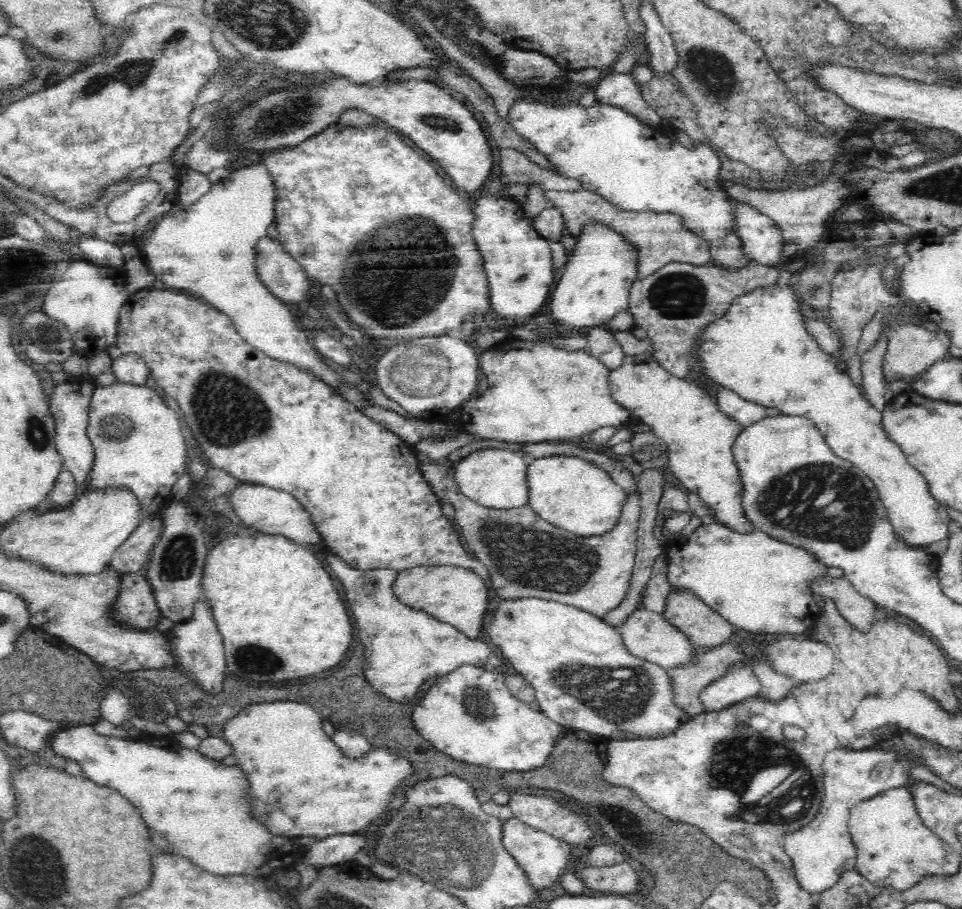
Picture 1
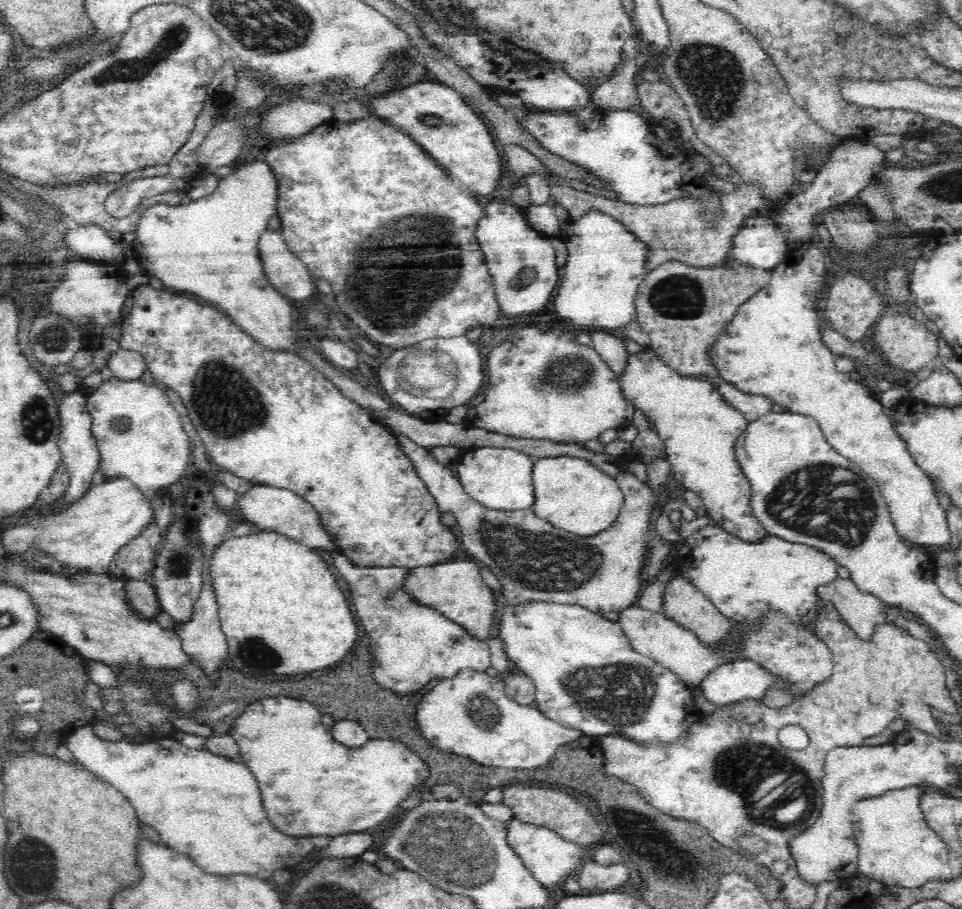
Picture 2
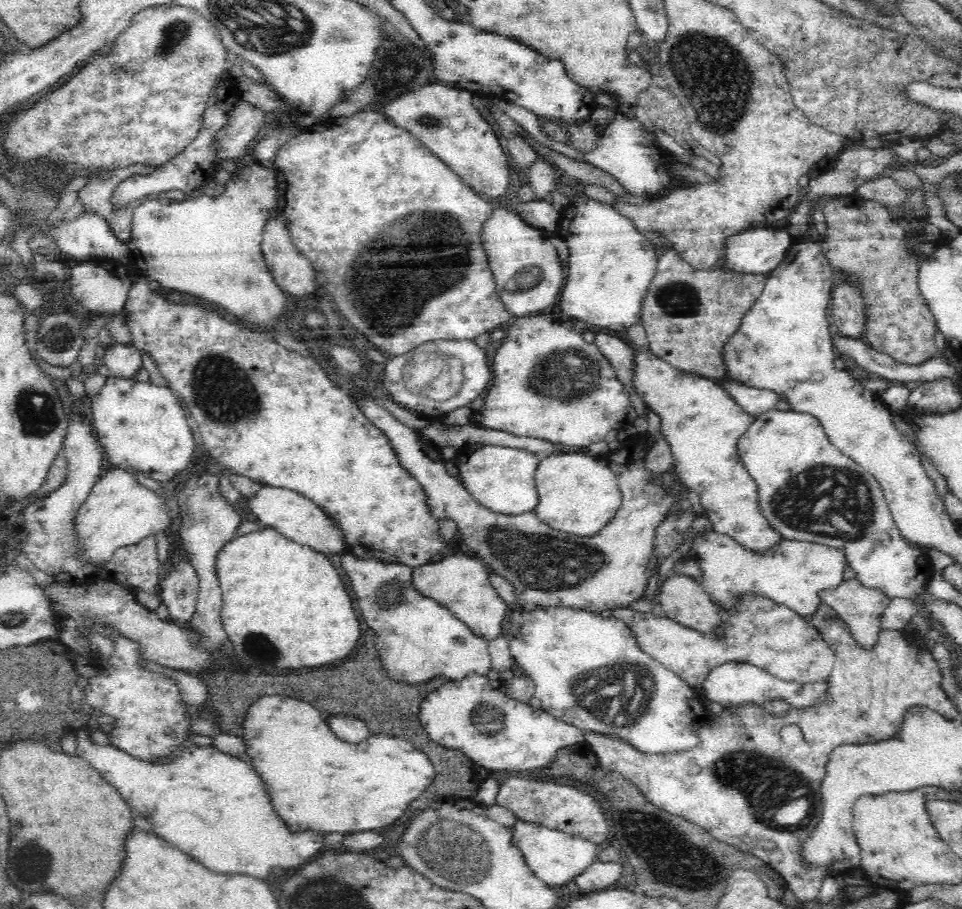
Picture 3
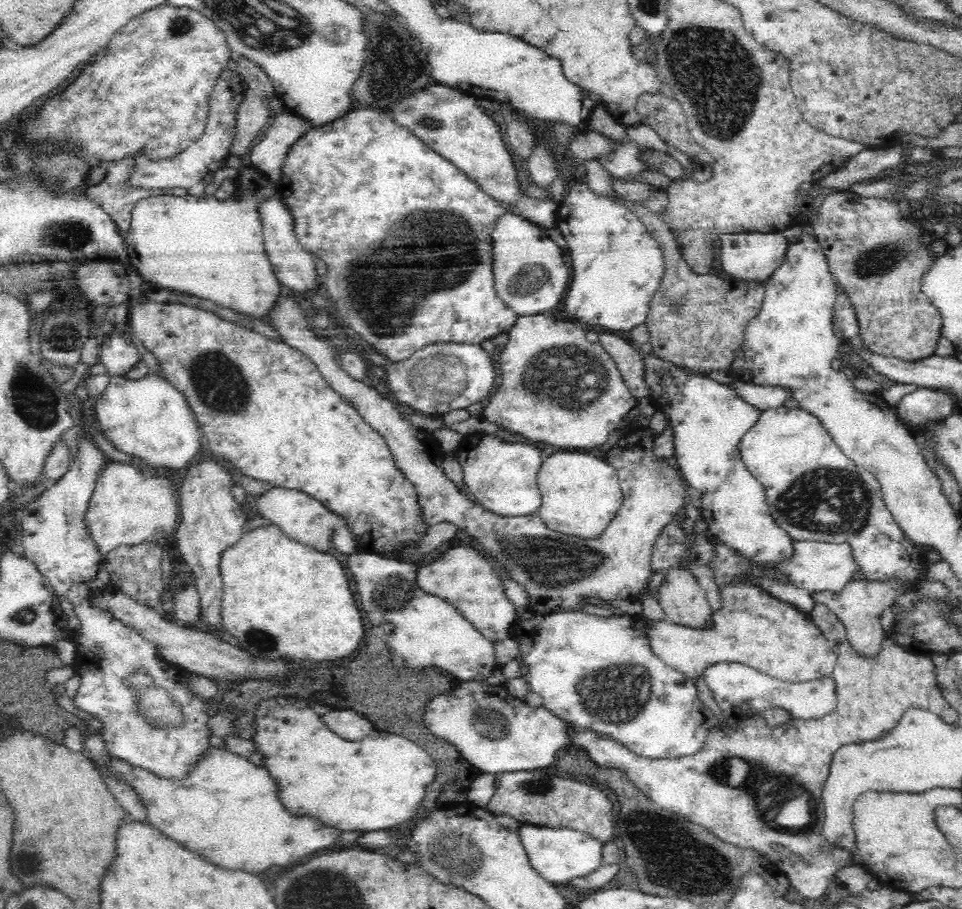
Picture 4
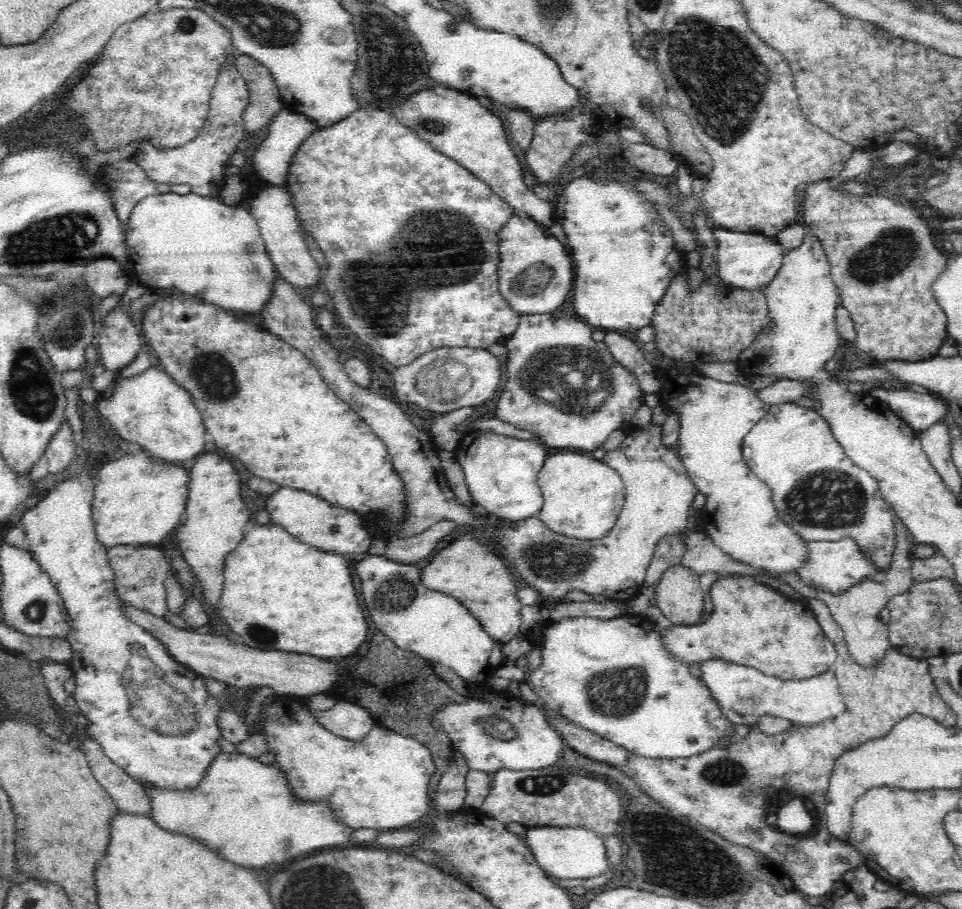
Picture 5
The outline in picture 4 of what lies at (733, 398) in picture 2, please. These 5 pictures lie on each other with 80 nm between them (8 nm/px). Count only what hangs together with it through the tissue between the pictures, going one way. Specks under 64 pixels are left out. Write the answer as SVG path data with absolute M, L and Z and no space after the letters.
M738 378L728 382L728 385L734 388L745 402L754 405L761 411L778 408L784 405L786 400L793 398L792 392L782 386L753 385L752 383L744 383Z

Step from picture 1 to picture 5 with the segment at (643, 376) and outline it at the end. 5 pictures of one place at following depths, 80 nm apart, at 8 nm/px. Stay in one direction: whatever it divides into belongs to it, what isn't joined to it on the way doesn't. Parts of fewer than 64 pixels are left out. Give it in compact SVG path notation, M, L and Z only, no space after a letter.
M672 363L657 367L656 377L660 379L661 405L667 411L680 413L680 436L676 448L678 456L686 467L688 477L696 485L696 490L706 496L705 506L700 511L704 532L734 560L745 562L760 572L768 572L769 576L798 572L808 558L808 545L798 532L780 519L776 505L772 502L770 487L751 472L742 452L744 437L766 416L771 406L759 398L759 392L754 388L743 386L737 381L722 382L691 370L680 370Z

